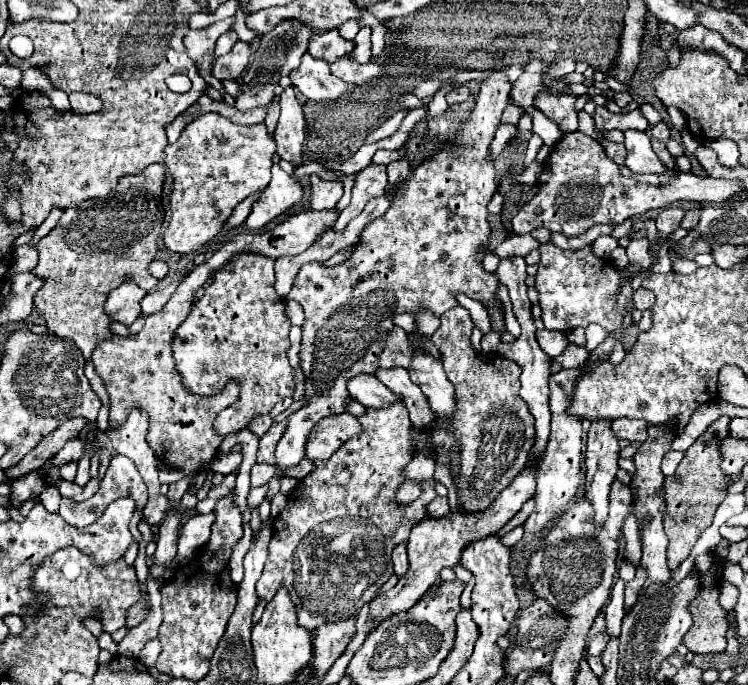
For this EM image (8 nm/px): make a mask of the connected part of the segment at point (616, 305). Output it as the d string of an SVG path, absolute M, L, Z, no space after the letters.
M540 245L540 255L542 255L542 261L538 263L536 289L540 293L542 321L546 329L568 331L574 327L588 327L590 323L600 323L606 331L616 331L624 321L624 311L634 309L634 303L632 303L634 289L630 285L630 279L624 279L624 271L616 269L610 261L594 255L592 245L586 245L576 251L566 251L556 245Z

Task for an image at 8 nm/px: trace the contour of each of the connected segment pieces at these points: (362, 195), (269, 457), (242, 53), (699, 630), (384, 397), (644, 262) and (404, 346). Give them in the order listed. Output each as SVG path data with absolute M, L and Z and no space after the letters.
M370 163L366 169L362 169L358 175L356 175L356 181L354 181L354 189L352 189L352 201L350 205L340 213L336 225L332 227L336 233L344 233L346 225L362 213L364 205L368 203L368 199L372 197L378 197L384 193L388 185L388 177L386 177L386 167L384 165L374 165Z
M288 421L274 423L274 425L270 427L270 431L260 439L260 445L258 445L258 463L270 463L270 465L276 463L276 457L274 457L276 441L280 441L286 425L288 425Z
M236 41L230 53L216 57L212 63L212 77L224 81L224 79L238 79L242 71L248 67L250 57L250 45L244 41Z
M718 582L709 591L701 588L699 595L692 601L694 623L684 635L684 645L692 653L722 653L726 649L726 611L718 603Z
M356 375L352 381L348 381L348 391L356 401L360 401L366 407L382 409L390 407L394 403L402 403L402 397L392 393L382 381L378 381L374 375Z
M648 239L630 241L628 247L626 247L626 253L628 253L628 259L630 259L632 265L636 263L642 269L648 269L652 265L652 259L650 259L650 253L648 253Z
M394 327L394 333L386 339L384 345L384 357L380 357L380 367L390 369L390 367L410 367L414 359L414 349L408 343L408 335L404 329Z

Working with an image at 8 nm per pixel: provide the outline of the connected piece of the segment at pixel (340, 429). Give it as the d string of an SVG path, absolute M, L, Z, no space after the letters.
M338 413L324 417L310 433L306 445L308 459L330 459L348 439L360 433L360 421L350 413Z

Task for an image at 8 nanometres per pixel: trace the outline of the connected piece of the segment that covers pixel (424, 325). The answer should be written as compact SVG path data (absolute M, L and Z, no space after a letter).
M422 313L422 315L414 315L414 317L418 321L418 329L416 329L418 335L430 337L438 329L438 325L440 325L440 319L432 317L432 313Z

